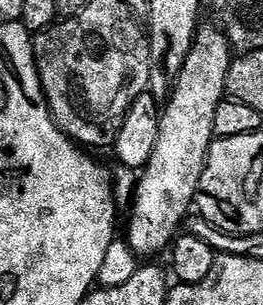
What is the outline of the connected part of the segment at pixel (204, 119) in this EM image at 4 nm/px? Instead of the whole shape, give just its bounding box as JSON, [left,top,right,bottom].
[125,25,233,260]

